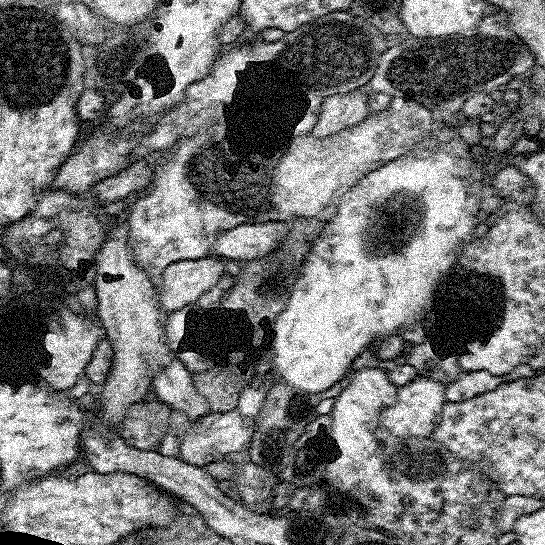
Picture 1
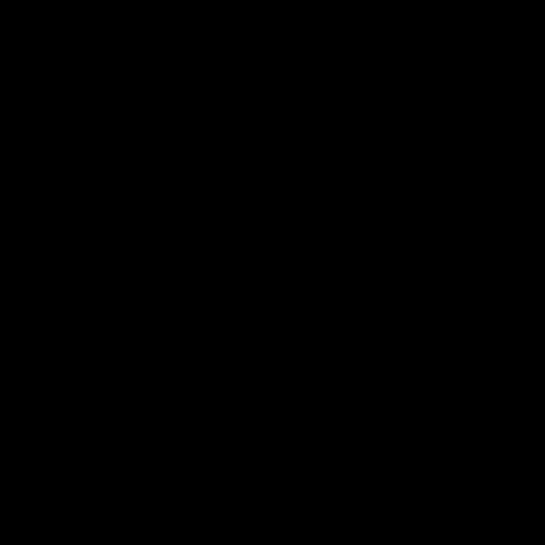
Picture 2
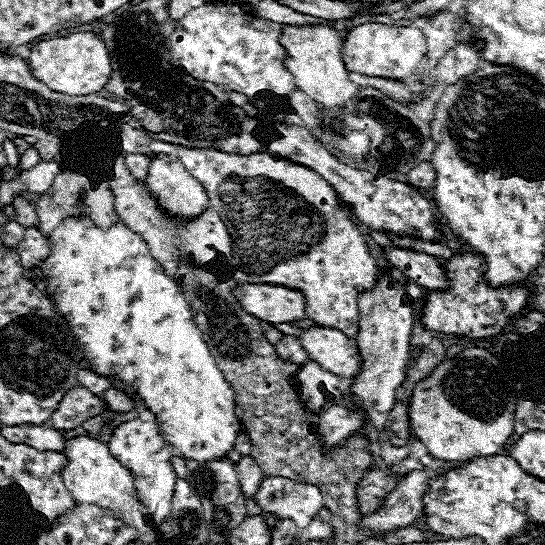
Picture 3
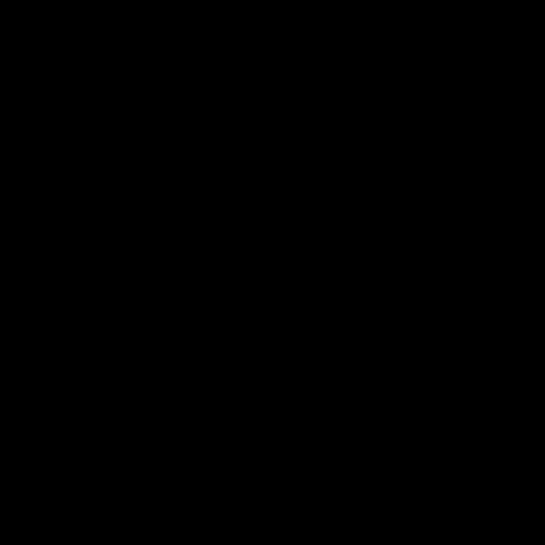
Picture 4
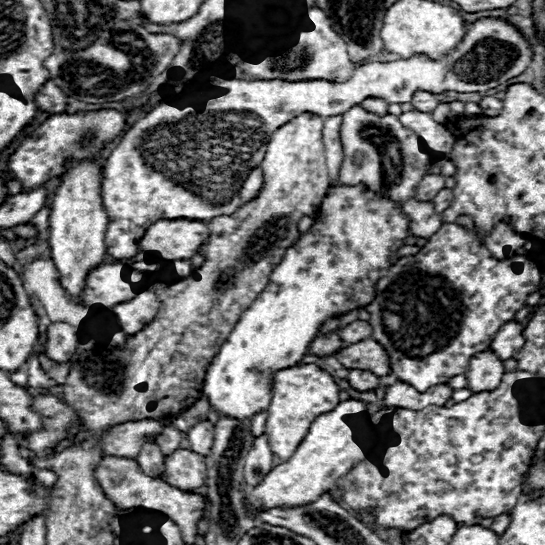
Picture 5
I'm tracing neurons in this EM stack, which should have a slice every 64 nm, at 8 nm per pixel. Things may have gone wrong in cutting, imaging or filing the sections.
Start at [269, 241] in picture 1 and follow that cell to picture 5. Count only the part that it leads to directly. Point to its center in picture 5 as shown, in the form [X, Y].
[169, 239]

